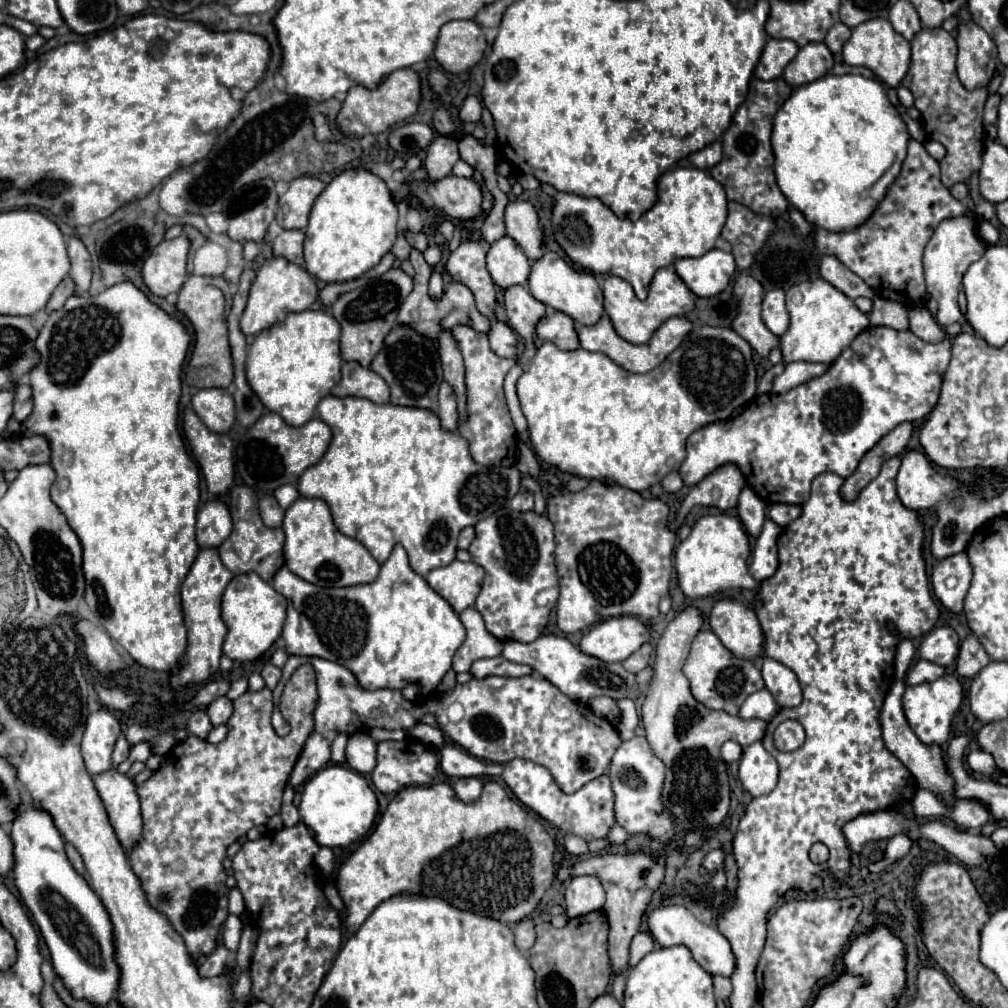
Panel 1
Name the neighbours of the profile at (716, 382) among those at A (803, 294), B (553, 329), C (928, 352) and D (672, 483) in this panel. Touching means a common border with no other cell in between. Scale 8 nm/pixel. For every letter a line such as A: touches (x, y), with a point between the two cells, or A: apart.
A: touches (756, 385)
B: touches (558, 346)
C: touches (693, 432)
D: touches (667, 474)

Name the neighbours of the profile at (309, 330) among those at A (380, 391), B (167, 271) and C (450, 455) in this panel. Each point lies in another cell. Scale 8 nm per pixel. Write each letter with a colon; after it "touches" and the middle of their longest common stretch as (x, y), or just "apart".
A: touches (339, 378)
B: apart
C: touches (318, 402)

